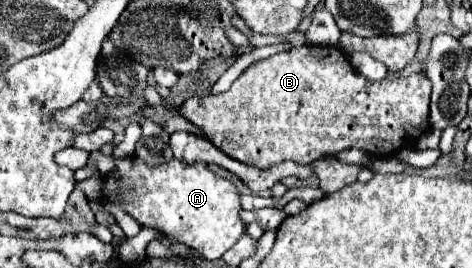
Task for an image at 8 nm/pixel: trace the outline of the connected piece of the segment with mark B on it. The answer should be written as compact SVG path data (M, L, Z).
M304 45L252 63L222 95L186 99L180 107L180 115L198 125L206 137L232 159L258 169L268 169L282 161L308 165L320 157L338 155L350 147L358 147L380 157L394 155L398 149L414 143L418 135L430 129L430 91L430 81L420 73L412 73L406 79L382 79L372 83L350 65L348 57L340 49Z

